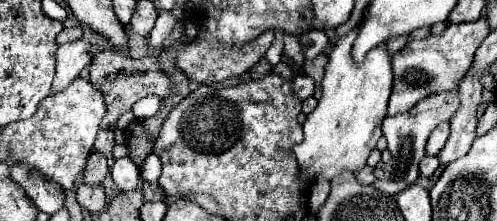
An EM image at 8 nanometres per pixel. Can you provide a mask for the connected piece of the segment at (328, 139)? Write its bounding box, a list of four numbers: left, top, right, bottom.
[292,30,392,184]

